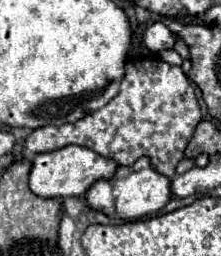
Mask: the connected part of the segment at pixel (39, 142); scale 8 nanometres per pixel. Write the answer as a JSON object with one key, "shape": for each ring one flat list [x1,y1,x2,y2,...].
{"shape":[[161,58,129,60,125,66,123,86,109,104,73,124,43,126,33,130,25,140,25,150,29,154,39,154,77,144,111,158,119,166,133,166,137,158,147,156,155,172,173,178,175,166,183,160,185,146,201,122,195,92,197,88,179,66,171,66]]}

